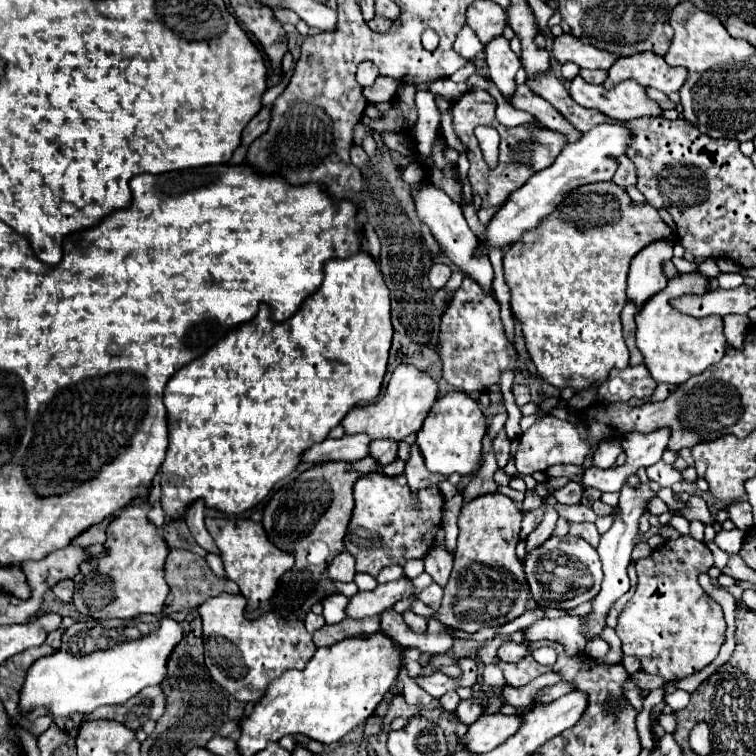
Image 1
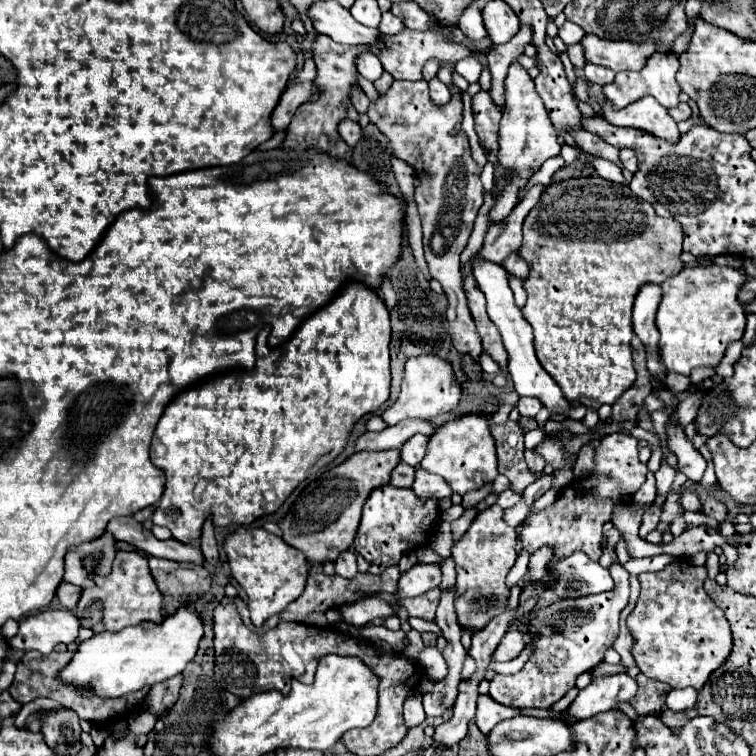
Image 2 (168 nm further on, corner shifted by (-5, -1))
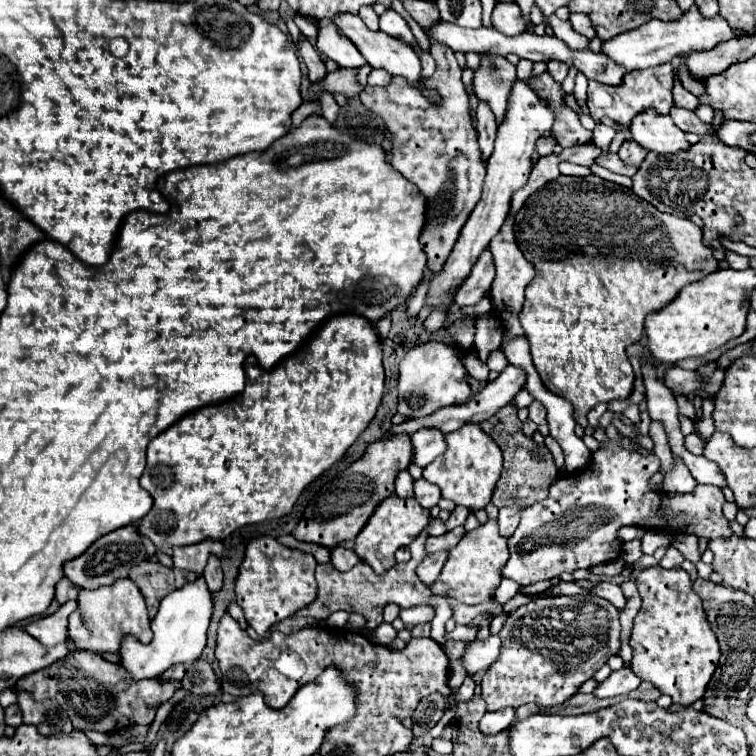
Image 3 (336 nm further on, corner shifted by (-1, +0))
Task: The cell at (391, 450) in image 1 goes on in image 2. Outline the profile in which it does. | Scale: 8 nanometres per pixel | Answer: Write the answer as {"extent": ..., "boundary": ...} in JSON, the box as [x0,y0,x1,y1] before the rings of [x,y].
{"extent":[401,434,427,466],"boundary":[[[417,434],[417,436],[411,436],[403,446],[401,446],[401,460],[405,464],[411,464],[411,466],[417,466],[423,456],[425,456],[425,448],[427,448],[427,436],[425,434]]]}

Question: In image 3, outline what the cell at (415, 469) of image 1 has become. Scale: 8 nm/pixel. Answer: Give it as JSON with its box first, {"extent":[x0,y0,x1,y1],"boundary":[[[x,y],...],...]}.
{"extent":[415,479,441,509],"boundary":[[[419,479],[419,481],[415,481],[415,499],[421,503],[421,507],[431,509],[441,499],[441,491],[437,489],[437,485],[429,483],[427,479]]]}

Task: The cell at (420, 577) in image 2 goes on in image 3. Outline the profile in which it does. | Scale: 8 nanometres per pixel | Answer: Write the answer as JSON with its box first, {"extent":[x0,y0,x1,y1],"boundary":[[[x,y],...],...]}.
{"extent":[417,551,447,585],"boundary":[[[439,551],[439,553],[427,555],[427,557],[421,561],[421,565],[417,567],[419,579],[421,579],[425,585],[433,585],[433,583],[437,581],[439,573],[441,573],[445,561],[447,561],[447,551]]]}

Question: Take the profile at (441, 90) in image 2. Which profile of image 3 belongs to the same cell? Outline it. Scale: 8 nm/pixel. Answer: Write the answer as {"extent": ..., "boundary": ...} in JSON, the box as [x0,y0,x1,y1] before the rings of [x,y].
{"extent":[419,51,435,77],"boundary":[[[419,51],[419,59],[421,59],[421,67],[423,67],[423,77],[431,77],[435,73],[435,61],[427,51]]]}

